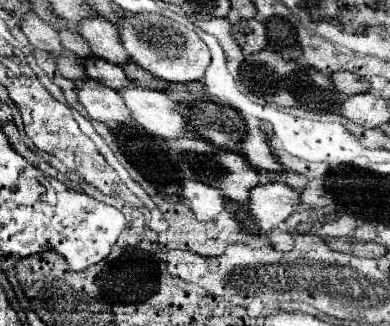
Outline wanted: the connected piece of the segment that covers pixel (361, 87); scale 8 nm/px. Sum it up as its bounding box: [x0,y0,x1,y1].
[332,72,370,96]

